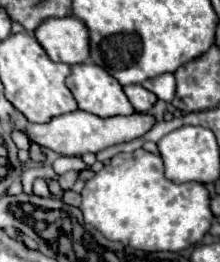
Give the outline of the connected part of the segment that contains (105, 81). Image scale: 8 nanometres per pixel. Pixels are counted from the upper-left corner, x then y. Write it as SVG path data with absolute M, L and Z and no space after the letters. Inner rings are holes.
M74 65L72 73L66 79L66 85L78 101L80 111L104 119L134 113L134 107L128 101L122 85L98 65Z

